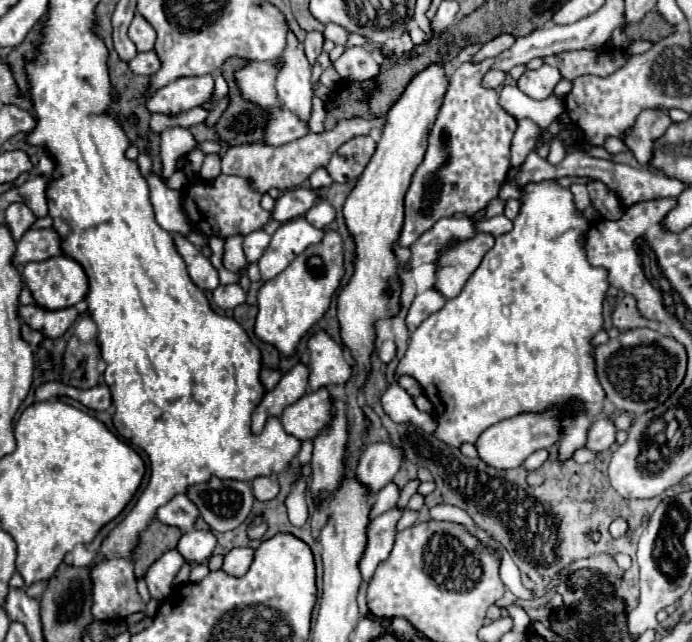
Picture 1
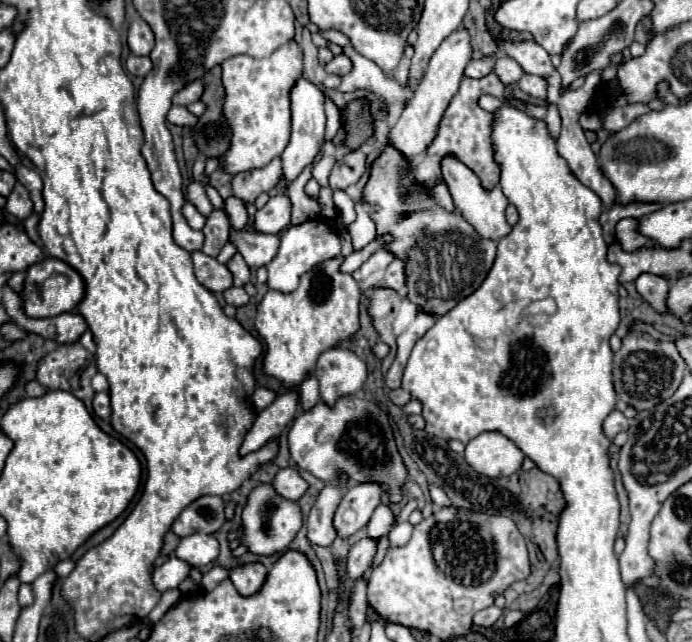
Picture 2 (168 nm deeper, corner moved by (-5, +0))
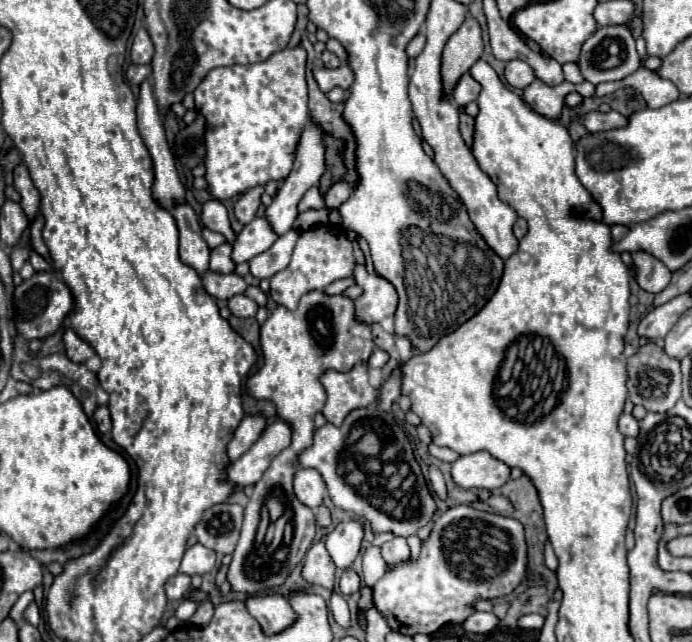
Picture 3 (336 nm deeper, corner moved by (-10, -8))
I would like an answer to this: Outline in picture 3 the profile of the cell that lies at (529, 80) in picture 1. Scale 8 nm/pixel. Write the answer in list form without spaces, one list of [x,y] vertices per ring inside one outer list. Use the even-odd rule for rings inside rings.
[[[534,80],[530,86],[524,88],[524,100],[540,116],[546,116],[550,120],[560,120],[564,100],[574,90],[576,86],[568,80],[564,80],[558,86],[548,86],[542,80]]]

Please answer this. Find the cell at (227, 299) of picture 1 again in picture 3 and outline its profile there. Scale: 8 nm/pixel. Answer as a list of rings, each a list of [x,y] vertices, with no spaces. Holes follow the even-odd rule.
[[[238,294],[238,296],[232,296],[228,300],[228,308],[234,316],[238,318],[252,318],[256,316],[256,310],[258,310],[258,304],[250,298],[246,298],[244,294]]]

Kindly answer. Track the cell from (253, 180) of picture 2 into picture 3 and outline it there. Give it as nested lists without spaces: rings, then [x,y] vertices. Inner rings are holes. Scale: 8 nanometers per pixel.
[[[256,186],[256,188],[244,192],[244,194],[238,198],[238,202],[234,204],[234,216],[236,216],[236,220],[238,220],[240,224],[248,224],[250,220],[254,220],[256,210],[258,210],[258,206],[260,206],[260,194],[262,194],[262,192],[264,192],[264,188],[262,188],[262,186]]]

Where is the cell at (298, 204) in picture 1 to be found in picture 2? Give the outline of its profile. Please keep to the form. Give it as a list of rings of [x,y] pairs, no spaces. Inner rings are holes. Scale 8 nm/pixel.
[[[285,192],[271,198],[265,208],[257,210],[255,230],[263,234],[279,234],[291,224],[291,200]]]

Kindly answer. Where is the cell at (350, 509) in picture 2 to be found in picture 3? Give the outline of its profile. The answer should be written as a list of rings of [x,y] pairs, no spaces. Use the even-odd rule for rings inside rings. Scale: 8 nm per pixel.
[[[352,520],[352,522],[344,522],[338,524],[324,540],[324,546],[332,558],[332,562],[336,564],[336,568],[346,570],[358,556],[360,552],[360,544],[362,544],[362,536],[364,536],[364,528],[360,522]]]

